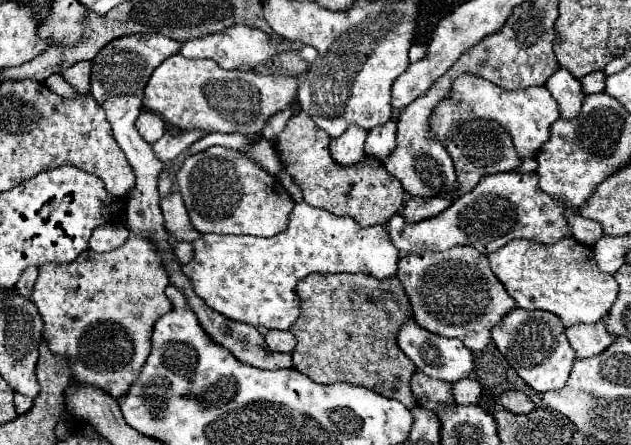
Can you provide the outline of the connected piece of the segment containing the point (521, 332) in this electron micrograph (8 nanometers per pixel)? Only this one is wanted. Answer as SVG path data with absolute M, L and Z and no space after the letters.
M516 307L492 329L492 339L512 369L538 393L564 387L572 363L576 359L574 349L566 339L564 327L554 313L548 311L526 311Z

